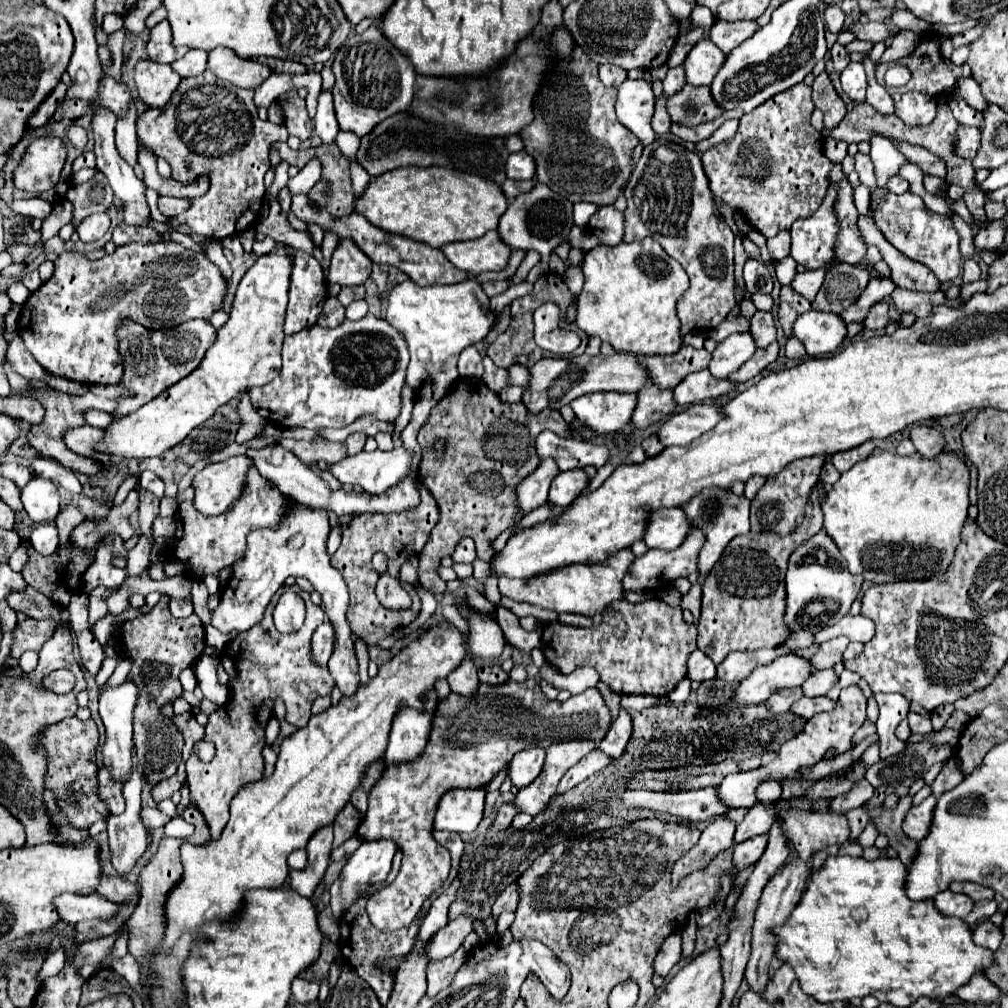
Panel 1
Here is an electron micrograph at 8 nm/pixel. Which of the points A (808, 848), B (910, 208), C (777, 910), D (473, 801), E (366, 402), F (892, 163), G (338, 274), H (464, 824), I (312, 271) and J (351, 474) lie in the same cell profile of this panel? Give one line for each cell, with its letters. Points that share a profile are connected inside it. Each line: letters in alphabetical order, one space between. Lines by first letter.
A
B
C
D H
E
F
G
I
J

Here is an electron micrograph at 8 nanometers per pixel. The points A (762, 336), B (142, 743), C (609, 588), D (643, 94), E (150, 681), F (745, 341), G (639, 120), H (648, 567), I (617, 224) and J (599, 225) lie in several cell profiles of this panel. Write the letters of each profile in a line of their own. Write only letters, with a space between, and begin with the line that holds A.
A
B E
C
D G
F
H
I J

